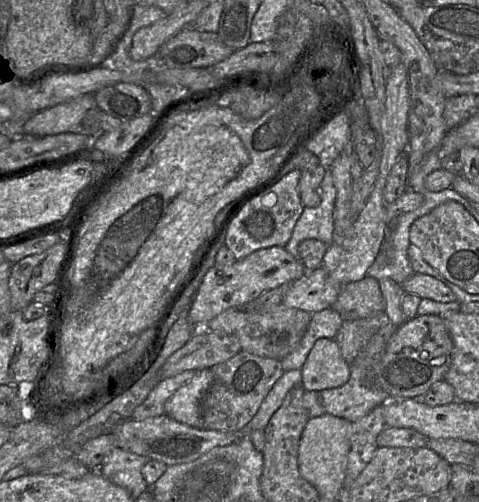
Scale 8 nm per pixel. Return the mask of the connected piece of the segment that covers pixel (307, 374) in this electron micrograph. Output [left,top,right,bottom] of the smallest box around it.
[302,339,351,391]

